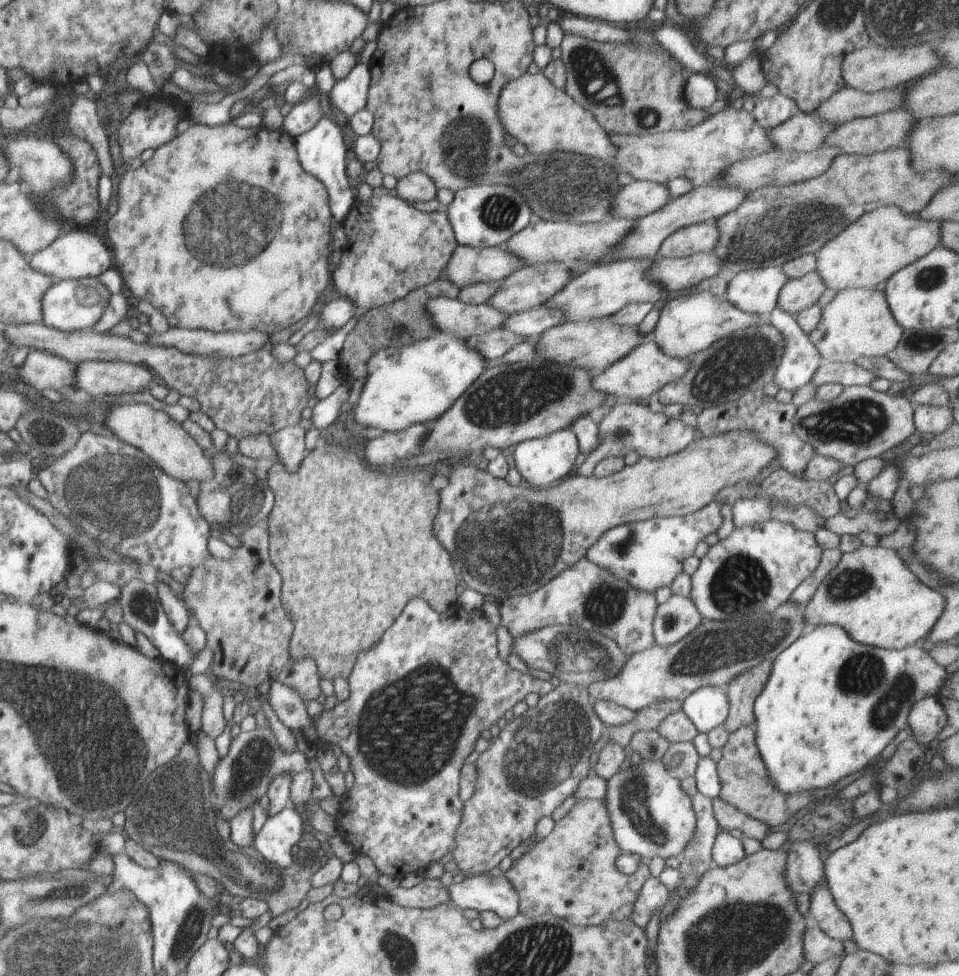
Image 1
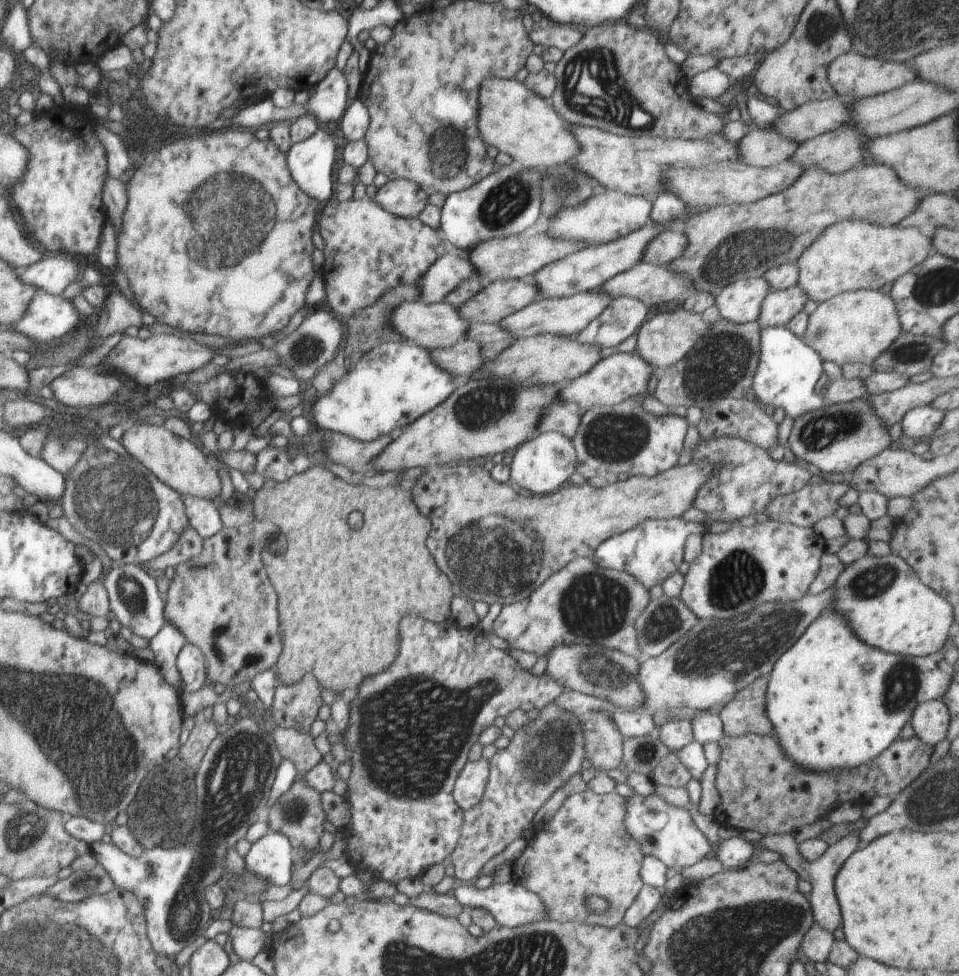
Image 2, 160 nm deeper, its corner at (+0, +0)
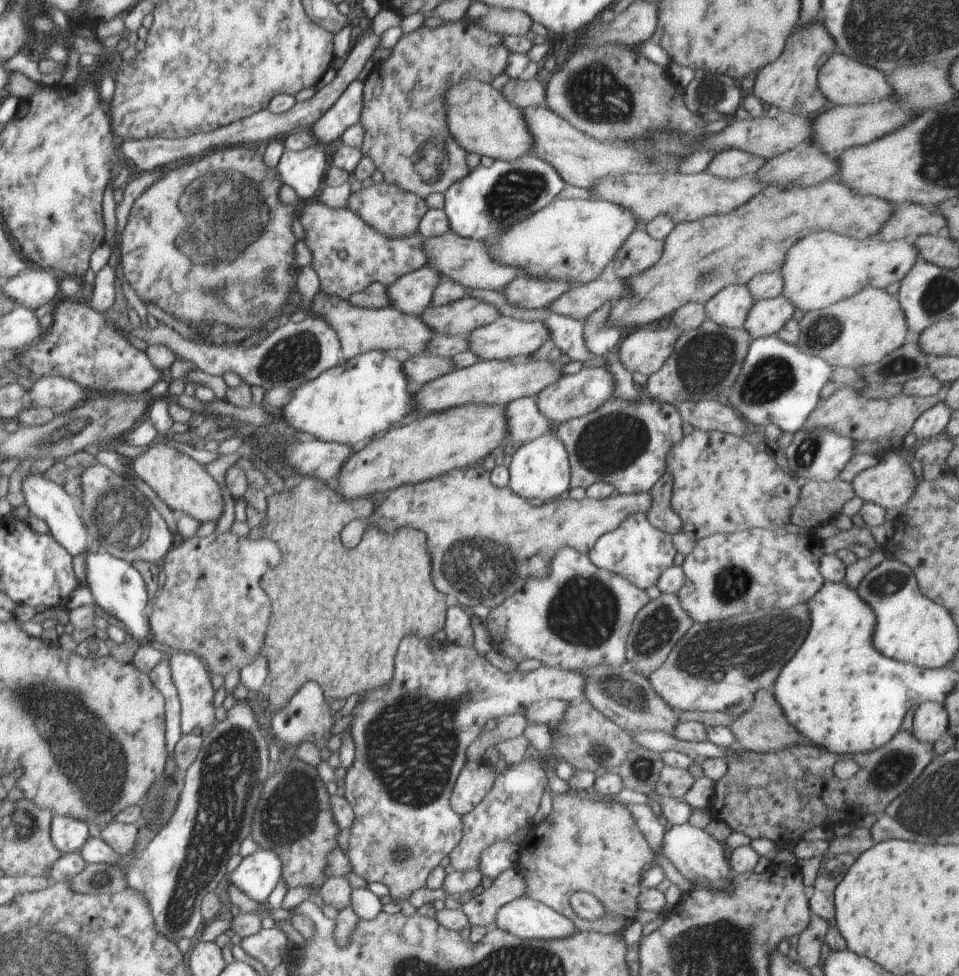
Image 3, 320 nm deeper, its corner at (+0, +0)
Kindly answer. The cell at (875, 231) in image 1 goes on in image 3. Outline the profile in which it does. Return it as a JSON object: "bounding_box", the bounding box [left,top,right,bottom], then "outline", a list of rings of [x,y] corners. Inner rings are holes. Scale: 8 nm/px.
{"bounding_box":[778,230,919,313],"outline":[[[830,230],[810,233],[804,238],[794,241],[794,246],[790,247],[790,250],[785,256],[783,265],[778,271],[783,280],[783,291],[781,295],[786,300],[789,300],[798,310],[804,310],[805,313],[817,311],[839,300],[847,299],[855,295],[864,287],[885,290],[890,284],[900,282],[915,265],[918,256],[919,254],[914,240],[911,238],[884,242],[878,240],[877,236],[855,239],[854,237],[845,237]]]}

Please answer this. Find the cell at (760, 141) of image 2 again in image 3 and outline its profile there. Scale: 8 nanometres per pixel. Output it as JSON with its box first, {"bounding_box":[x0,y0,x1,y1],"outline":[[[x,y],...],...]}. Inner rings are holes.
{"bounding_box":[706,149,765,179],"outline":[[[727,149],[716,153],[706,168],[713,177],[723,179],[739,179],[756,174],[765,163],[763,158],[745,153],[738,149]]]}

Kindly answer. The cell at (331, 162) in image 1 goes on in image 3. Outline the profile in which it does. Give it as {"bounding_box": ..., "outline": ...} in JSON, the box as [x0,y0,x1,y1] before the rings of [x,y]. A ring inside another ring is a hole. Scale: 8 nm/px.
{"bounding_box":[276,144,326,200],"outline":[[[320,144],[303,151],[284,148],[276,170],[282,184],[294,188],[298,200],[308,200],[323,188],[326,156]]]}

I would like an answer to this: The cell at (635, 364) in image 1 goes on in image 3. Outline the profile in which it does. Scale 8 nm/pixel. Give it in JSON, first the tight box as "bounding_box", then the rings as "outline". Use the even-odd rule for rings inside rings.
{"bounding_box":[536,366,614,426],"outline":[[[607,366],[600,368],[582,367],[580,372],[561,376],[555,383],[549,384],[536,396],[537,408],[551,422],[558,426],[567,420],[586,416],[612,398],[614,381]]]}

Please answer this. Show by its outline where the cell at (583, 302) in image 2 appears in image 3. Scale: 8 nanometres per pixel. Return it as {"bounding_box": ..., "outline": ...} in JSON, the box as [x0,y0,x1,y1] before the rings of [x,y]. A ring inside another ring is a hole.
{"bounding_box":[467,316,551,361],"outline":[[[498,316],[494,322],[477,328],[467,335],[467,350],[480,361],[510,361],[518,356],[540,353],[551,346],[550,332],[541,322],[525,322],[507,316]]]}

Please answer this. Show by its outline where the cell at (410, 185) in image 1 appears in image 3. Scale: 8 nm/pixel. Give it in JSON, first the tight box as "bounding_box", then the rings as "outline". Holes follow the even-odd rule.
{"bounding_box":[345,180,428,239],"outline":[[[384,180],[368,188],[361,187],[351,192],[345,208],[357,214],[366,224],[387,239],[405,239],[418,233],[419,222],[428,212],[425,199],[402,190],[399,186],[388,184]]]}

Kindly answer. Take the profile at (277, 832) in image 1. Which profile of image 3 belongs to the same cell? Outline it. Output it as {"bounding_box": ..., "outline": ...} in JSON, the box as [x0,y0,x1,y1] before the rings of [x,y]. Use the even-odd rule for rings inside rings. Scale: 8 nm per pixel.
{"bounding_box":[228,849,282,903],"outline":[[[258,849],[242,858],[237,868],[228,875],[228,882],[246,896],[262,903],[280,882],[282,863],[276,853]]]}

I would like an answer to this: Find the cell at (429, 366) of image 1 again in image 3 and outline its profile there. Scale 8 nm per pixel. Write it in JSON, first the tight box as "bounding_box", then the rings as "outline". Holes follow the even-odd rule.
{"bounding_box":[280,351,415,446],"outline":[[[370,351],[348,359],[344,364],[336,365],[315,379],[308,380],[292,391],[292,398],[280,409],[288,427],[300,432],[308,432],[315,439],[327,443],[342,443],[356,446],[360,442],[370,440],[378,432],[386,432],[392,424],[402,420],[404,416],[415,411],[414,392],[407,388],[407,378],[400,362],[388,356],[386,351]]]}

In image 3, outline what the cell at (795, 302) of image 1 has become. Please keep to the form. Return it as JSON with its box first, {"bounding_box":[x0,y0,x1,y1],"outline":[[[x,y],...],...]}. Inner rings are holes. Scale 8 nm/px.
{"bounding_box":[743,295,795,340],"outline":[[[782,295],[773,299],[756,301],[750,307],[743,328],[752,340],[776,335],[794,316],[795,306]]]}

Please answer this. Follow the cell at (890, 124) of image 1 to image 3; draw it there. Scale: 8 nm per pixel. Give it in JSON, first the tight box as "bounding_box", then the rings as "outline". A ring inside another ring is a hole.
{"bounding_box":[755,140,838,190],"outline":[[[807,140],[797,144],[796,148],[766,161],[755,175],[764,185],[784,190],[792,185],[810,188],[835,178],[838,172],[837,159],[831,159]]]}

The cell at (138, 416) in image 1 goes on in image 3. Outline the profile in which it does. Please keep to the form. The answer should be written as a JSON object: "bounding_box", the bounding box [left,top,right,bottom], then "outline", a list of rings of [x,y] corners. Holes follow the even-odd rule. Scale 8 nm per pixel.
{"bounding_box":[130,440,224,524],"outline":[[[165,440],[154,442],[144,454],[130,461],[130,470],[140,480],[146,482],[156,492],[156,496],[177,516],[188,515],[202,524],[212,520],[218,521],[224,512],[224,496],[214,476],[190,456],[178,452],[161,441]]]}

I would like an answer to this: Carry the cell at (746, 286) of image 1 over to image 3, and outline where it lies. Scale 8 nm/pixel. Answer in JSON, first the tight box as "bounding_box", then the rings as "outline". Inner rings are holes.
{"bounding_box":[705,285,754,328],"outline":[[[728,285],[705,302],[705,315],[718,326],[743,328],[754,300],[745,285]]]}

